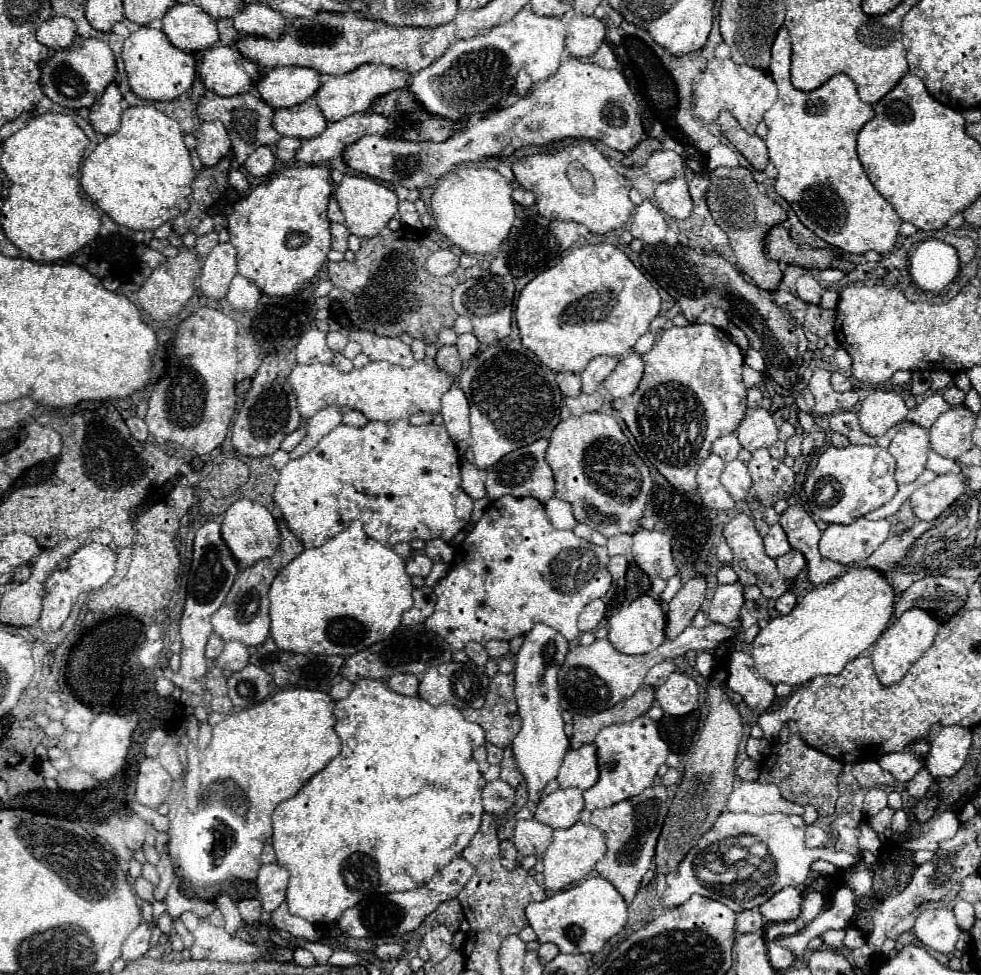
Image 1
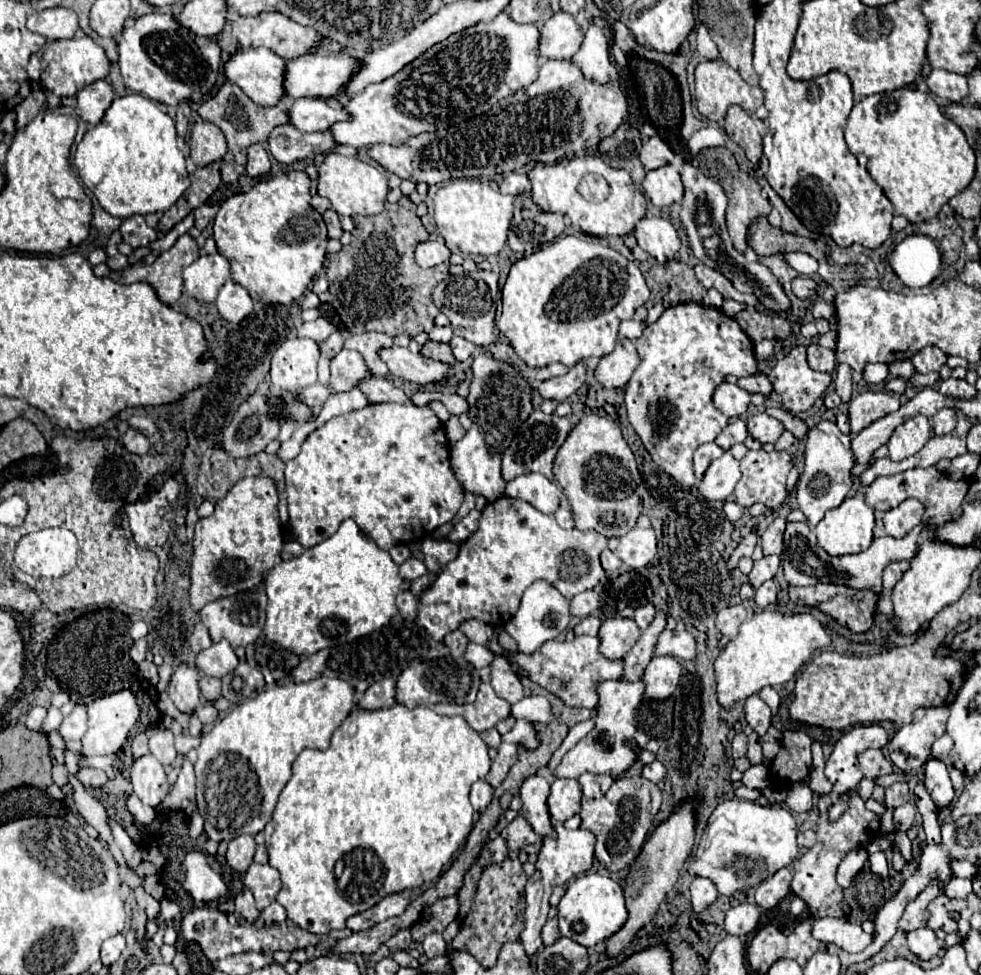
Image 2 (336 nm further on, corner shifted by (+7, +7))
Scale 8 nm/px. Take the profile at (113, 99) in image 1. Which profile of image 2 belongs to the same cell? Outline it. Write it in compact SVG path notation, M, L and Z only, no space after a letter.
M97 80L91 86L85 86L77 94L77 106L79 106L79 118L91 126L99 124L105 110L113 102L115 94L109 82Z

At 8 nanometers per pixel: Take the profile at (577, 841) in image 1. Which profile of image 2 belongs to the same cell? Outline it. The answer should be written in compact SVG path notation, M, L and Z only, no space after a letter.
M555 824L557 838L545 838L539 858L537 858L537 872L529 878L525 886L525 898L527 898L527 910L525 910L525 930L521 932L521 942L525 946L525 952L533 956L541 946L541 928L547 922L549 916L549 898L555 886L567 884L571 878L575 878L581 872L587 872L593 864L593 846L595 836L589 830L577 828L567 830L563 824Z

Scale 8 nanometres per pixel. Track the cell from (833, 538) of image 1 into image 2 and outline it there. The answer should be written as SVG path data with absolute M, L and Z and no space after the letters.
M849 496L837 506L835 510L829 510L823 520L815 526L817 544L831 556L845 556L845 554L857 554L871 546L873 542L873 528L875 528L875 516L873 508L865 504L859 496Z

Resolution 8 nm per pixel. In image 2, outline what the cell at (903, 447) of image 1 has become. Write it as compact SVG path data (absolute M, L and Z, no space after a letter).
M923 414L911 418L911 420L905 420L901 426L895 428L891 440L887 442L889 458L903 460L903 458L917 454L931 438L931 432L933 430L931 430L929 418Z

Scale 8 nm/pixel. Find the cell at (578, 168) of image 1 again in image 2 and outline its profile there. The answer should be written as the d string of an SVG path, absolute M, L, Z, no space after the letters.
M599 155L564 158L557 164L537 164L529 178L533 182L533 202L541 210L565 214L575 230L591 236L613 238L631 234L647 212L647 200L633 186L631 176L625 170L611 168Z

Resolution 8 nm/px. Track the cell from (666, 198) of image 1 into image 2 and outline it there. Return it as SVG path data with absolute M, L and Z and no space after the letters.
M667 164L657 170L647 172L647 176L643 180L643 192L659 208L681 202L683 184L679 178L679 170L671 164Z

